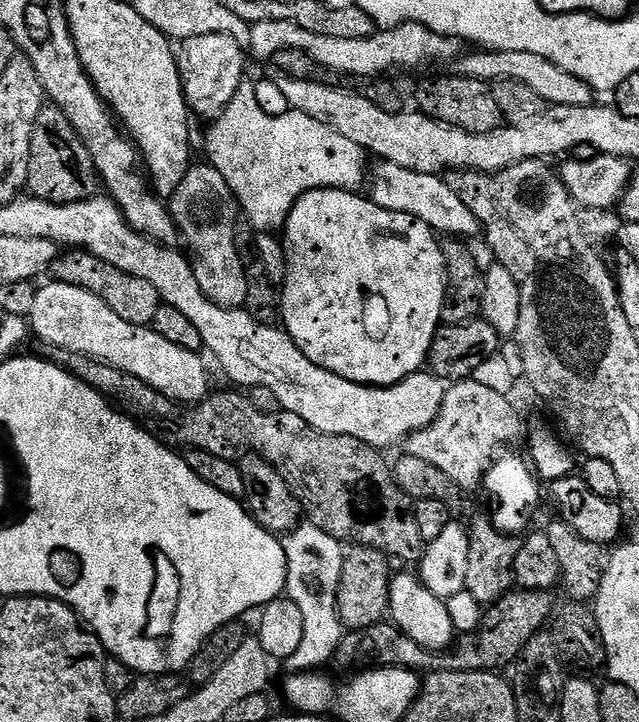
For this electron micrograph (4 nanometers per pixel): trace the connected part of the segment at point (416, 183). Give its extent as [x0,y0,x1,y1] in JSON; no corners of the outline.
[370,162,478,238]

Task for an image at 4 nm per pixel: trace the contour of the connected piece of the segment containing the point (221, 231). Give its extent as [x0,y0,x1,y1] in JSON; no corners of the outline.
[170,162,250,308]

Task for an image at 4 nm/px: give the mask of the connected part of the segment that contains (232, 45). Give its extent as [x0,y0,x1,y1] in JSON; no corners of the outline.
[178,34,246,120]

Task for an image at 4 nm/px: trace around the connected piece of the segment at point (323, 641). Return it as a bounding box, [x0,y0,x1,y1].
[282,522,346,673]

